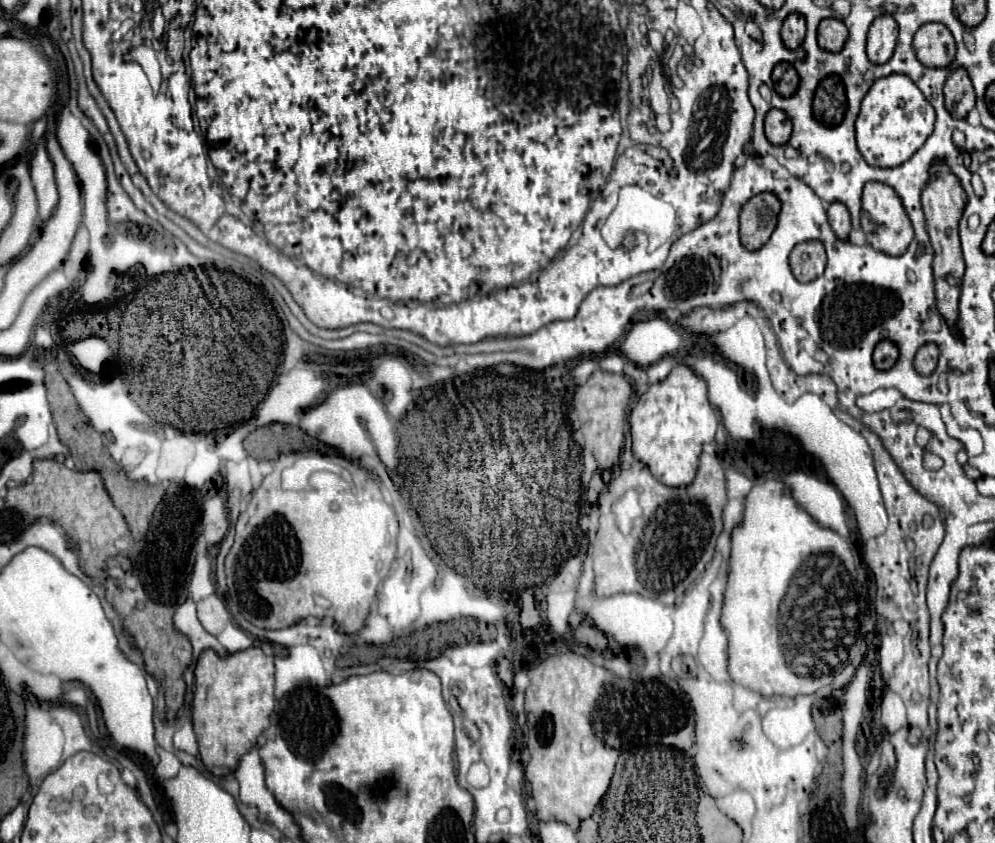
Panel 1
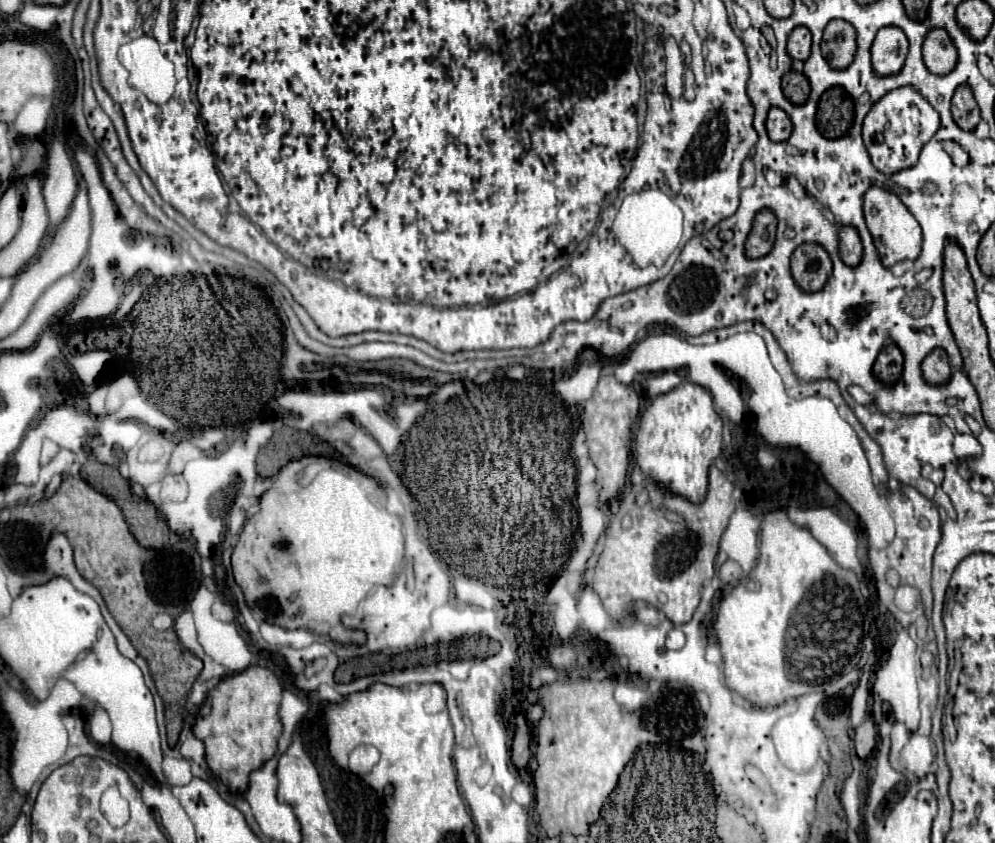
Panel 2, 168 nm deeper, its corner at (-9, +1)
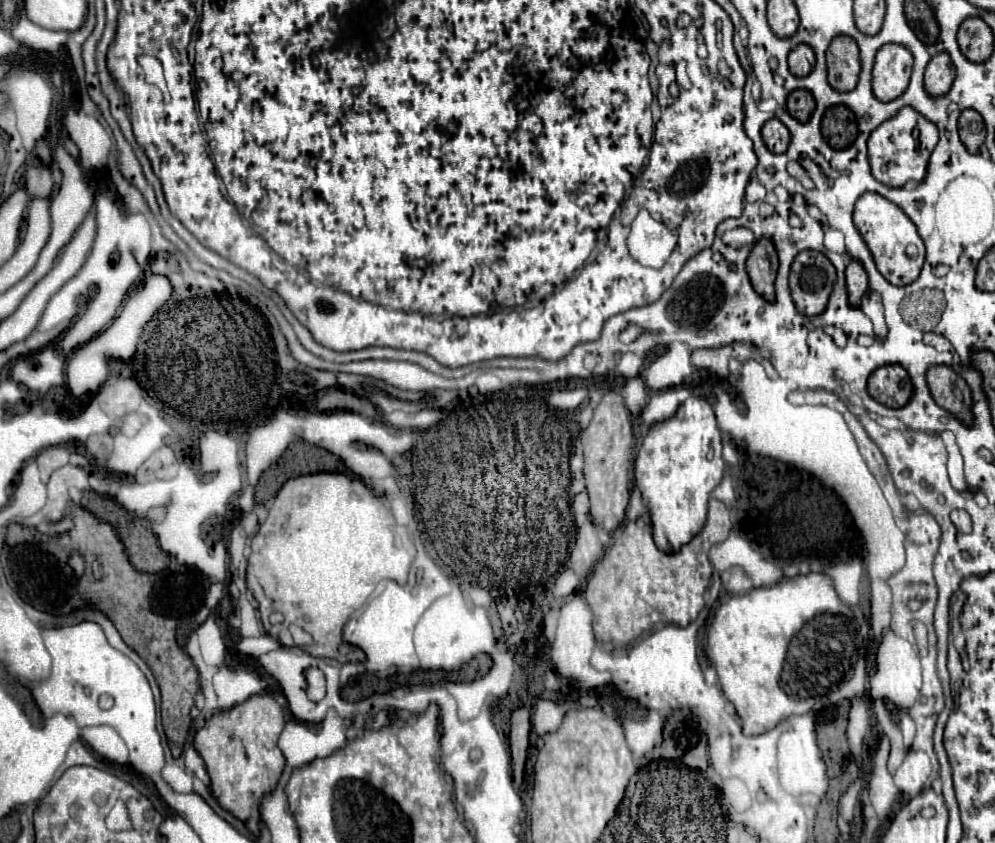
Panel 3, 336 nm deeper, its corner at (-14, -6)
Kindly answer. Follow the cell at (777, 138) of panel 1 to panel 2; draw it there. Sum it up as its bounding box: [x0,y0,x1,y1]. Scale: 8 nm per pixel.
[766,107,792,141]

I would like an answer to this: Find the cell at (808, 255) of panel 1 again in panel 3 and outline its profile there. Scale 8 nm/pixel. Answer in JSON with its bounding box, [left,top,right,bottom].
[789,250,835,316]

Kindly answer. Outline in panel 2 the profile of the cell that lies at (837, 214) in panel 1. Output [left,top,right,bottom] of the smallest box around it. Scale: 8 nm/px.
[840,227,862,267]

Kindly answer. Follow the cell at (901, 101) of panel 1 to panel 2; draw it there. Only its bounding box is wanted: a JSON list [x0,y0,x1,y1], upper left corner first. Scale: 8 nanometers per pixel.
[862,87,940,175]

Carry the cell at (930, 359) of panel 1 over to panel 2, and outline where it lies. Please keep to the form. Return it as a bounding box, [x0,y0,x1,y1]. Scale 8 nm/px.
[922,349,952,385]

